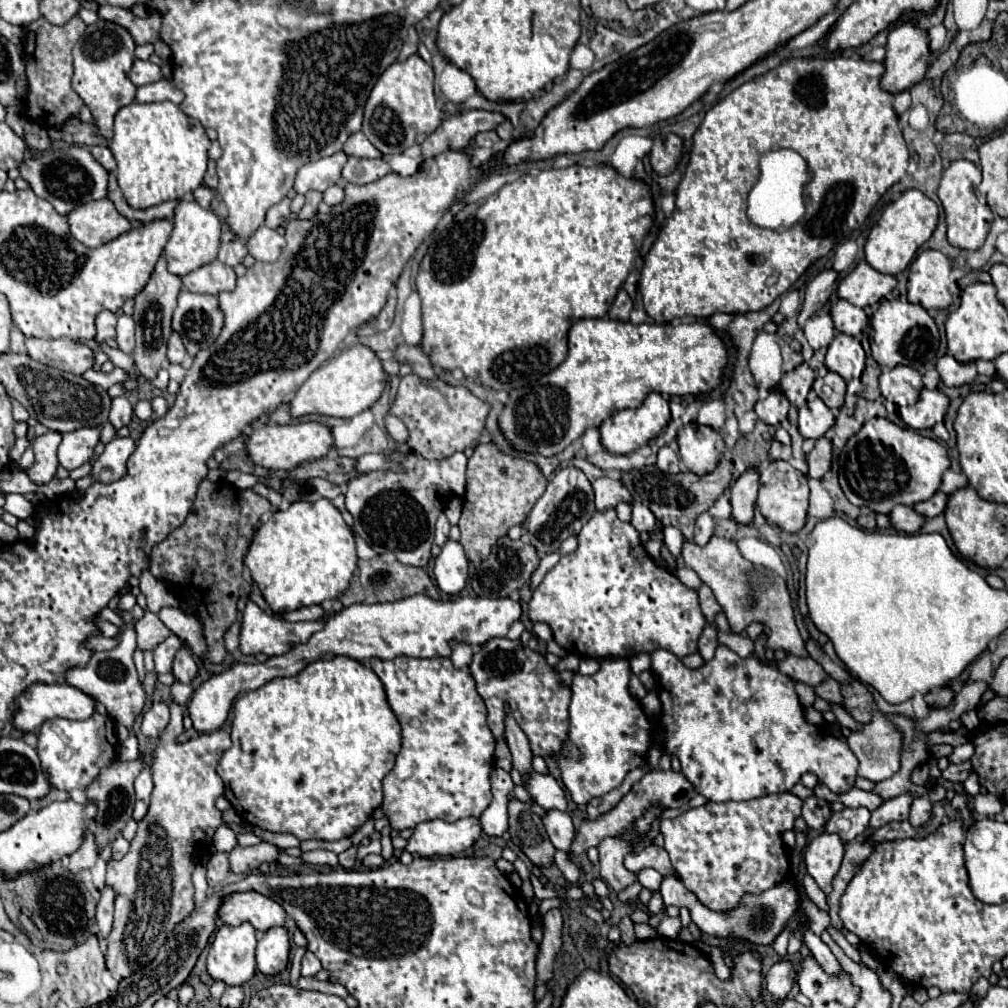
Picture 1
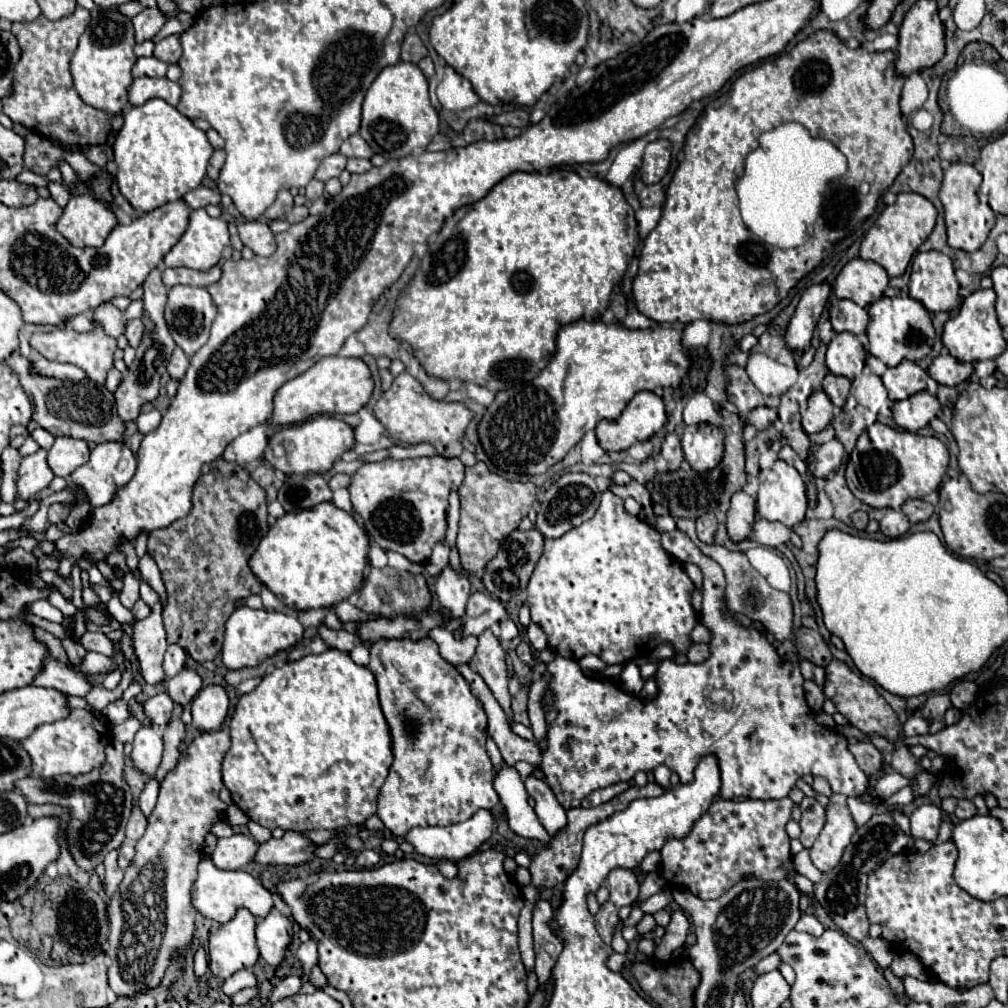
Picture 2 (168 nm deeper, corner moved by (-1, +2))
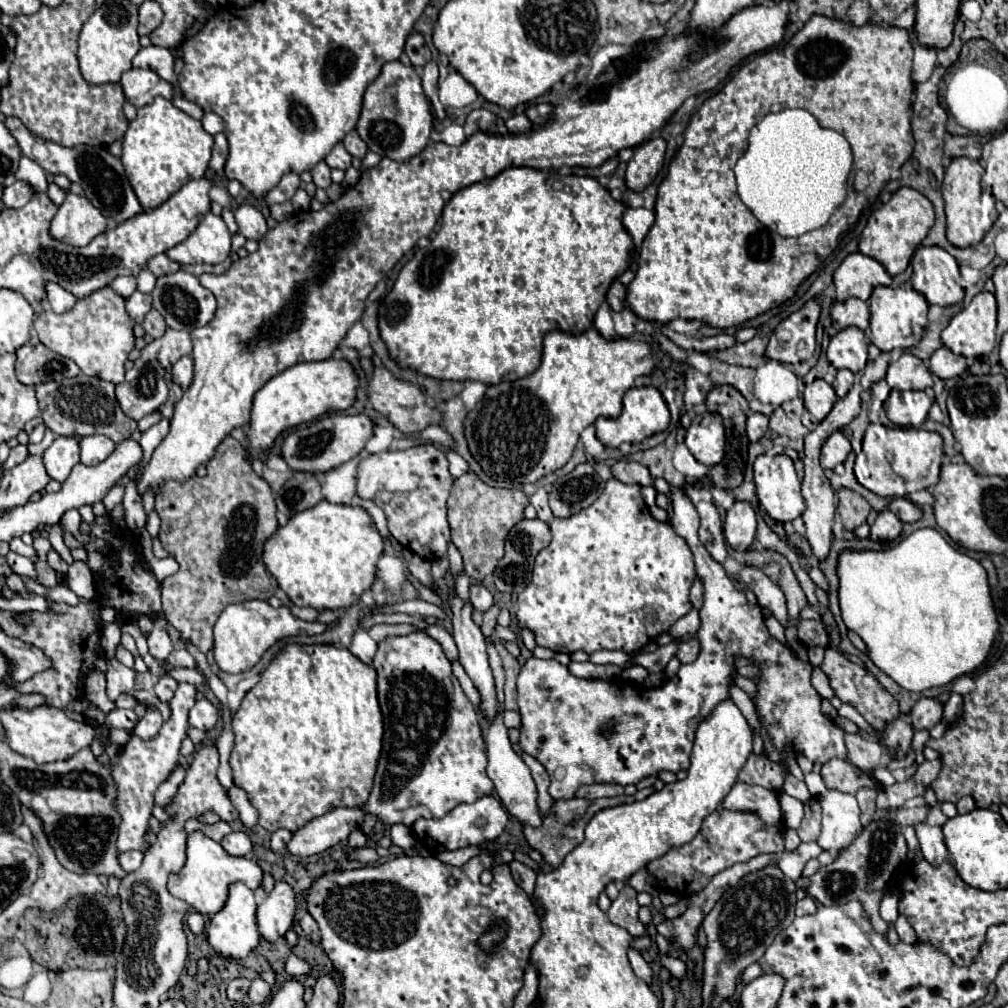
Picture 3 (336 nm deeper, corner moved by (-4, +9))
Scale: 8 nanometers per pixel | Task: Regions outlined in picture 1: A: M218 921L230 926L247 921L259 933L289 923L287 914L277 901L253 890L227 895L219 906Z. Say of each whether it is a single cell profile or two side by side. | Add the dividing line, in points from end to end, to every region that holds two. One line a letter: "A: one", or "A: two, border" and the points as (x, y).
A: one

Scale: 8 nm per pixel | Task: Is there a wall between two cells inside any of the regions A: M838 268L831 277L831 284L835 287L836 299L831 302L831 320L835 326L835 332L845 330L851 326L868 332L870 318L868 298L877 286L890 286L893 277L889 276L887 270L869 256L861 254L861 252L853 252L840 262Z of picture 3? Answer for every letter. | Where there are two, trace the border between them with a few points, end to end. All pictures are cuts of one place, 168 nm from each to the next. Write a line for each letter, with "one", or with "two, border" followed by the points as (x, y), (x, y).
A: two, border (835, 300), (842, 301), (853, 296), (867, 301)

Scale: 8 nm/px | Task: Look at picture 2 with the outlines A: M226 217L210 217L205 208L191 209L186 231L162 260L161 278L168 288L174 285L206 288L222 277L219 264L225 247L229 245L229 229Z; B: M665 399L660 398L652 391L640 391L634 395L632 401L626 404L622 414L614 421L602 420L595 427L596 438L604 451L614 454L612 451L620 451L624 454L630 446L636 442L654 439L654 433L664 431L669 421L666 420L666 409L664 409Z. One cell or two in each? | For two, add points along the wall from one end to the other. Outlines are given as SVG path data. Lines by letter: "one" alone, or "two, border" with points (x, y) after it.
A: two, border (218, 264), (214, 264), (206, 270), (197, 270), (186, 266), (166, 267), (162, 265)
B: one

